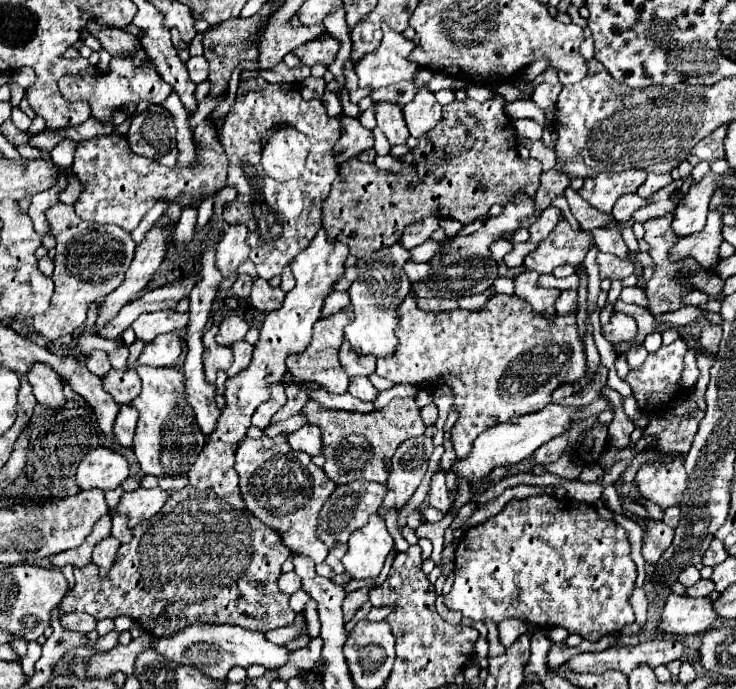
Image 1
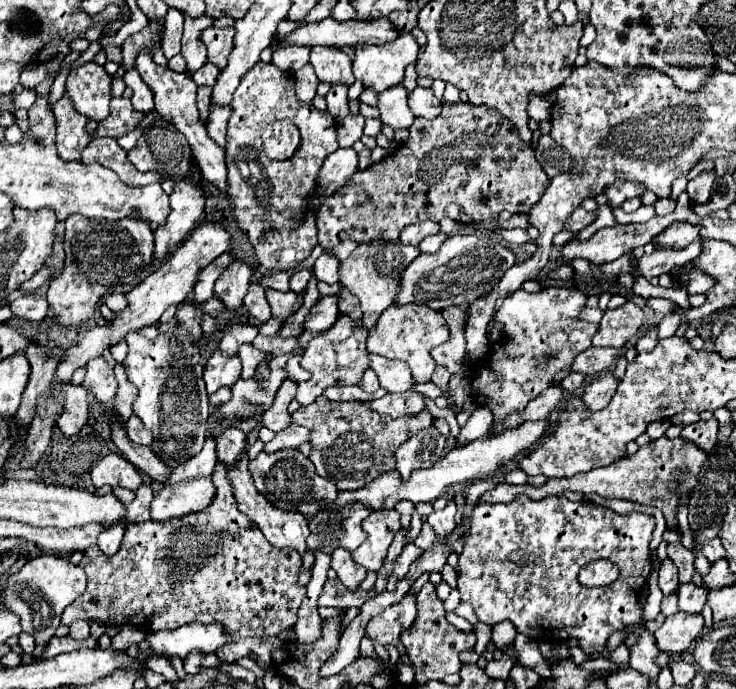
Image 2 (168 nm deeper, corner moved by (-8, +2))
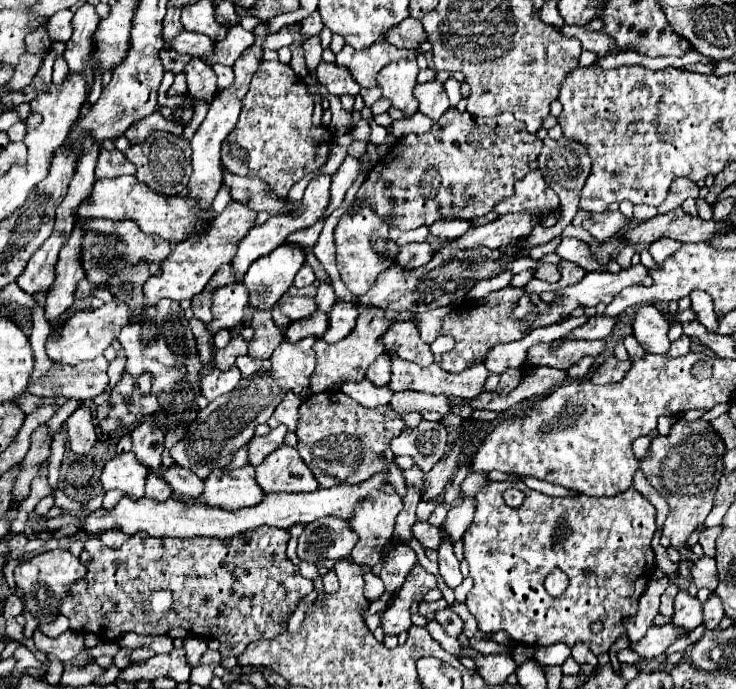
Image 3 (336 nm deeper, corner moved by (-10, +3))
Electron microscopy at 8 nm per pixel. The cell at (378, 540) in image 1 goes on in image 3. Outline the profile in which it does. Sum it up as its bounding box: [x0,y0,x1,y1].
[348,484,402,566]

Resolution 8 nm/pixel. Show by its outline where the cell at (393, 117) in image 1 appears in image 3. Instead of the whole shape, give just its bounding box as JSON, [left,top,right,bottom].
[376,58,418,116]

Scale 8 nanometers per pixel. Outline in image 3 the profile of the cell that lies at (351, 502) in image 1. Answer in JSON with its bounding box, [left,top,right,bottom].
[298,520,356,562]

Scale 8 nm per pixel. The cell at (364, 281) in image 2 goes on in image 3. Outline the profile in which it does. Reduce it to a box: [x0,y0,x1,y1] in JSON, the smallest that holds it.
[334,204,398,296]

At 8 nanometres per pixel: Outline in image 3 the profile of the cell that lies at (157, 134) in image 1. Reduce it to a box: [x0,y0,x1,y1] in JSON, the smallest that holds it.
[124,132,192,196]

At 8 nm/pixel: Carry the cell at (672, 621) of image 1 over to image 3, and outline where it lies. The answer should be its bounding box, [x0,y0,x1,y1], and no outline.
[632,624,682,660]

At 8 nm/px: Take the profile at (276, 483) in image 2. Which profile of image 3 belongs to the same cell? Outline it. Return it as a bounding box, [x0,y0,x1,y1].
[256,444,318,492]

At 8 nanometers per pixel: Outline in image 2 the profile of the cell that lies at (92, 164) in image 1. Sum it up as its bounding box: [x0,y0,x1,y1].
[82,137,168,187]

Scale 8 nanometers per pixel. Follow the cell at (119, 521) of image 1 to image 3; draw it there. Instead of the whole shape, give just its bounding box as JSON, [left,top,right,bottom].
[146,474,174,500]

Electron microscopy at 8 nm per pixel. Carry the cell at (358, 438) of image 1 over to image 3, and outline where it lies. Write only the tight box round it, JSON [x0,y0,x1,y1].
[296,390,406,488]

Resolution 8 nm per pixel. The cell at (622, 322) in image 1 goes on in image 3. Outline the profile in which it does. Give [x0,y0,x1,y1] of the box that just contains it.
[524,340,604,370]

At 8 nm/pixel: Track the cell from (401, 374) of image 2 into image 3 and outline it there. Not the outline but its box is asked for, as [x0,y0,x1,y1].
[390,358,488,400]

